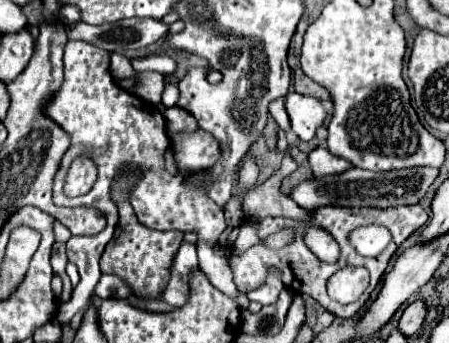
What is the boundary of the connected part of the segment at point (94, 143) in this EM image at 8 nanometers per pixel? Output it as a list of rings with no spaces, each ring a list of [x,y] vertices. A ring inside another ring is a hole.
[[[69,40],[65,46],[63,62],[65,62],[65,82],[63,82],[61,90],[55,94],[55,98],[51,100],[51,104],[47,106],[47,112],[55,122],[59,122],[59,126],[63,126],[63,130],[67,130],[71,134],[71,148],[63,154],[61,166],[55,172],[53,202],[57,206],[75,206],[75,204],[95,206],[105,212],[107,226],[97,236],[71,236],[67,240],[67,256],[71,262],[77,264],[81,282],[73,288],[73,296],[71,296],[69,304],[61,304],[57,308],[55,318],[63,324],[71,322],[75,318],[75,314],[85,312],[89,306],[95,282],[99,282],[99,278],[101,278],[99,258],[101,258],[107,242],[113,238],[117,218],[119,218],[117,206],[109,198],[109,186],[111,186],[111,180],[113,180],[117,168],[123,162],[133,162],[143,168],[141,180],[137,182],[137,186],[131,194],[131,204],[133,204],[137,220],[143,226],[155,228],[155,230],[197,232],[197,236],[201,238],[201,244],[197,244],[199,252],[201,252],[199,268],[205,272],[209,282],[219,292],[223,292],[225,296],[231,296],[239,304],[241,310],[247,310],[249,298],[247,298],[247,294],[237,290],[229,262],[223,256],[217,256],[213,252],[213,244],[219,240],[219,234],[225,230],[227,224],[223,218],[223,210],[207,196],[209,184],[205,184],[205,180],[201,180],[201,174],[207,176],[209,172],[179,168],[179,164],[175,162],[171,140],[167,138],[167,126],[165,126],[163,114],[155,106],[145,102],[143,98],[119,88],[117,82],[113,82],[113,78],[107,70],[107,64],[109,64],[107,50],[99,50],[97,46],[89,46],[87,42],[81,42],[81,40]],[[75,154],[89,154],[97,162],[99,176],[97,176],[97,182],[91,192],[87,192],[85,196],[79,196],[79,198],[67,198],[61,190],[63,174],[67,172],[67,164],[71,164],[71,158],[75,158]]]

